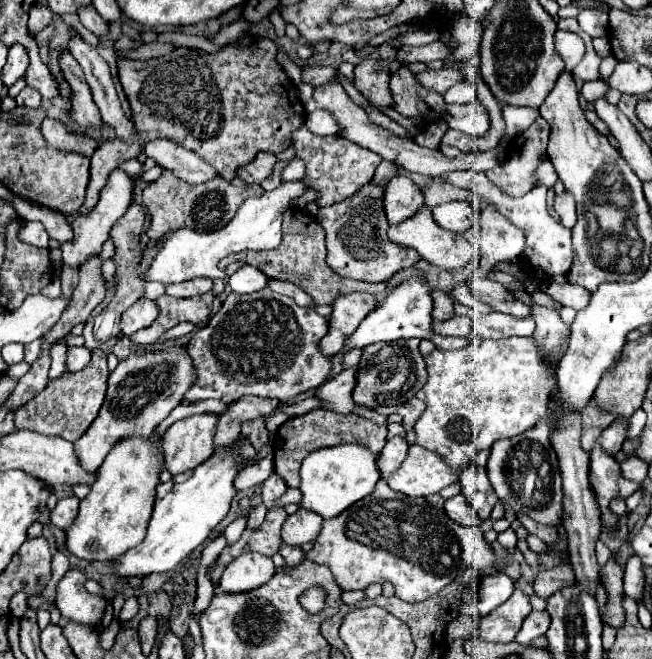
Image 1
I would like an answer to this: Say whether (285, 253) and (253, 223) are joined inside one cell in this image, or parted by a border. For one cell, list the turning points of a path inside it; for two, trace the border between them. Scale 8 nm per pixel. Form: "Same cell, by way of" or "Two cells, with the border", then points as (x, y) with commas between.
Two cells, with the border (219, 266), (220, 260), (223, 260), (230, 254), (239, 254), (247, 251), (270, 251), (277, 248), (282, 239), (281, 227), (284, 212), (293, 207)

